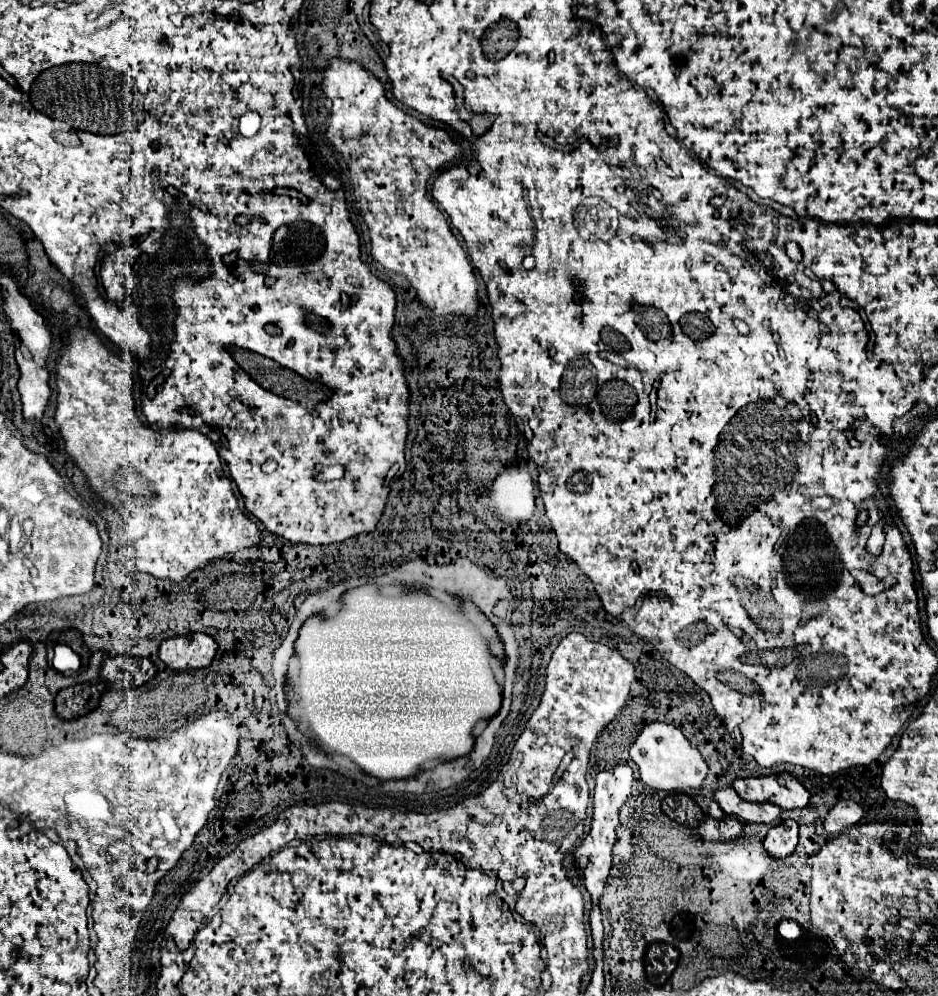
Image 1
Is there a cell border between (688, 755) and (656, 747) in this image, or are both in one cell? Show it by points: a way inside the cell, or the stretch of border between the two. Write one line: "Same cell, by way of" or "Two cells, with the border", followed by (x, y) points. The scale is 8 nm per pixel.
Same cell, by way of (672, 754)

